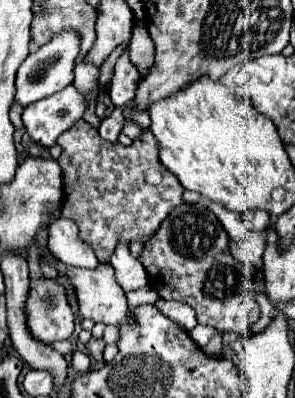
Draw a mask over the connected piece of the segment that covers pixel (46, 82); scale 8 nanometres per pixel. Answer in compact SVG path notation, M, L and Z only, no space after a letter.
M56 33L48 45L42 45L38 51L32 51L24 63L18 69L16 75L16 103L20 105L30 105L32 101L40 101L44 97L50 97L64 87L68 87L74 79L74 59L80 49L78 33Z

